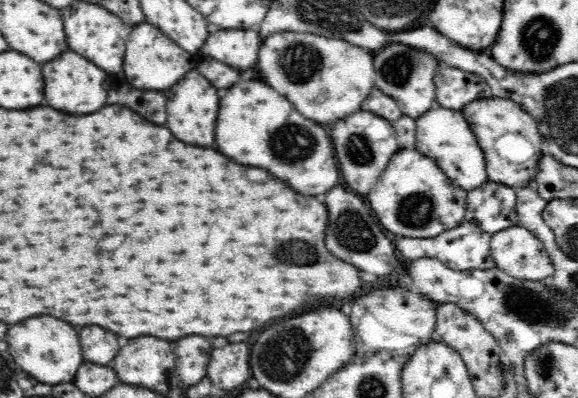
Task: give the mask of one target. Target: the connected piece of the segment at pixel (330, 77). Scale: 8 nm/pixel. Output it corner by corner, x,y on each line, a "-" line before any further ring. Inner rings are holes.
280,31
261,41
258,69
264,81
276,92
282,92
306,118
330,124
360,110
360,104
375,87
372,54
346,40
312,33

